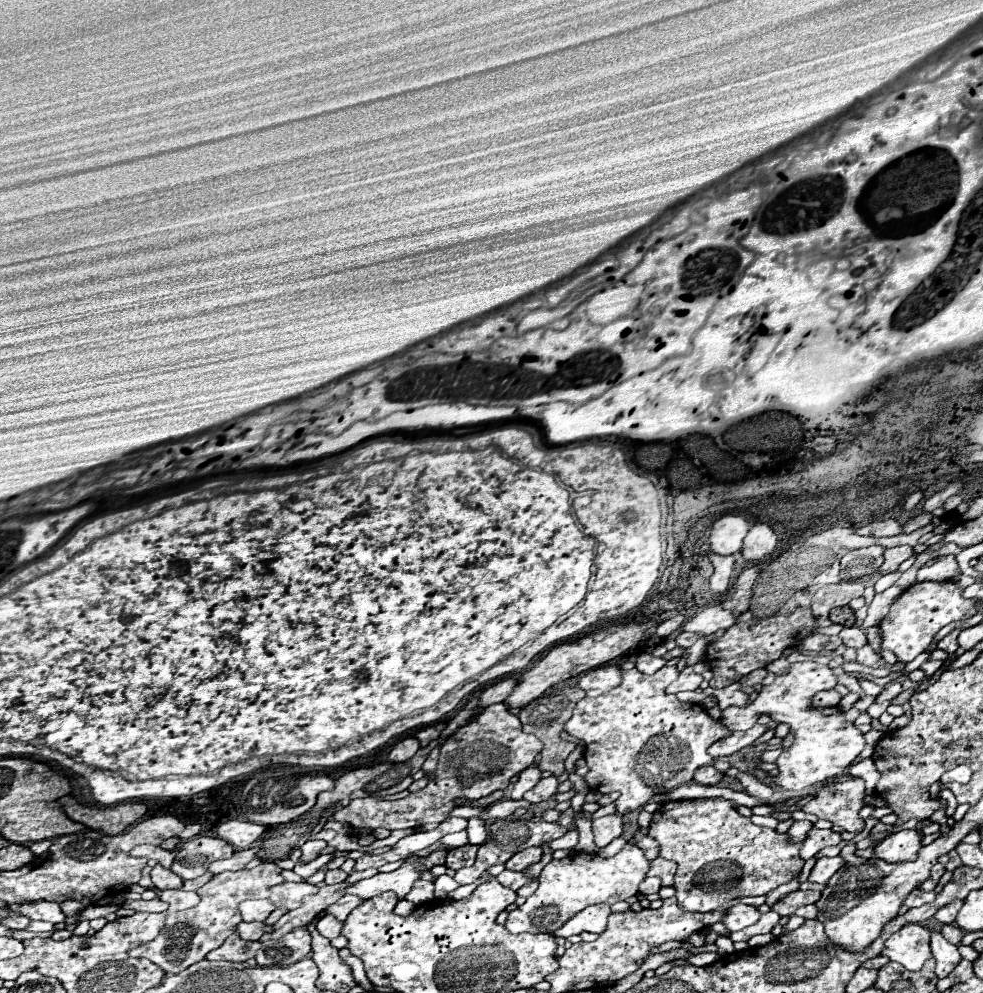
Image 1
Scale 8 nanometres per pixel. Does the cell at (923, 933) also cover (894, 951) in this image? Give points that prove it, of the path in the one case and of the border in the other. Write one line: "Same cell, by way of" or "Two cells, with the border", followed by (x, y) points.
Same cell, by way of (907, 940)

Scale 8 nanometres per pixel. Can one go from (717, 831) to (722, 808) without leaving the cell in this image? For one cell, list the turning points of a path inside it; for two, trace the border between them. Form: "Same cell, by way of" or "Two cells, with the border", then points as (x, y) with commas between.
Same cell, by way of (714, 830)

